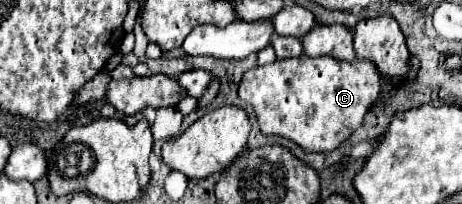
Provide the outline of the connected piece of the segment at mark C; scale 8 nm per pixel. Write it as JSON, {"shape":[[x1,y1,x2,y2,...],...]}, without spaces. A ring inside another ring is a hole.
{"shape":[[301,54,299,58,275,60,265,66,255,66,243,74,237,86,239,98,253,106,261,134,265,136,275,134,293,140,305,152,329,152,335,150,341,142,345,142,351,136,351,132,361,126,363,116,375,104,379,92,381,92,381,76,375,62,359,58,355,58,353,62,341,62,335,60,333,56,309,58,307,54]]}

